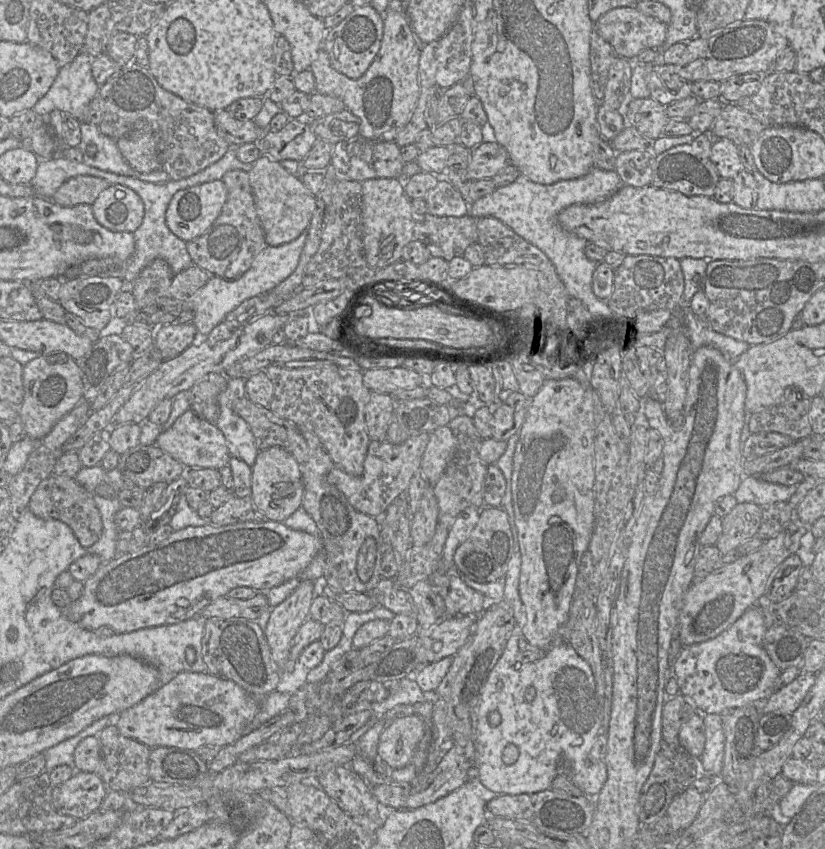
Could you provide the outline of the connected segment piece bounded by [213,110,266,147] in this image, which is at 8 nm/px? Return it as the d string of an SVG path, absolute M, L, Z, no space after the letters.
M216 110L213 113L216 130L219 136L230 144L230 147L255 143L266 132L266 130L261 129L252 120L238 120L227 110Z

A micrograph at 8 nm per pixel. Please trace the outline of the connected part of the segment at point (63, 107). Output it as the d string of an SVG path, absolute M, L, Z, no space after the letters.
M82 50L68 65L61 67L48 92L32 108L39 115L60 110L85 122L87 107L100 86L91 71L92 57Z

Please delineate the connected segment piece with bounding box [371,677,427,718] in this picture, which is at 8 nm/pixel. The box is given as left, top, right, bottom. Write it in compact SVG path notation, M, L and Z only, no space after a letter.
M407 677L393 682L388 686L388 695L378 703L374 703L371 710L373 717L381 718L385 711L397 705L408 705L424 702L427 694L423 692L412 677Z

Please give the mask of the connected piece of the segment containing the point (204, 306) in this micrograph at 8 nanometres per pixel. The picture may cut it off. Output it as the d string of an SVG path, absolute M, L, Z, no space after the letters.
M308 229L289 243L276 247L267 245L253 261L251 267L238 279L227 280L210 274L211 278L209 281L193 296L189 299L182 299L190 300L192 303L192 308L195 312L193 324L198 331L208 335L217 324L224 320L230 311L243 301L265 294L286 280L297 268L307 237Z

